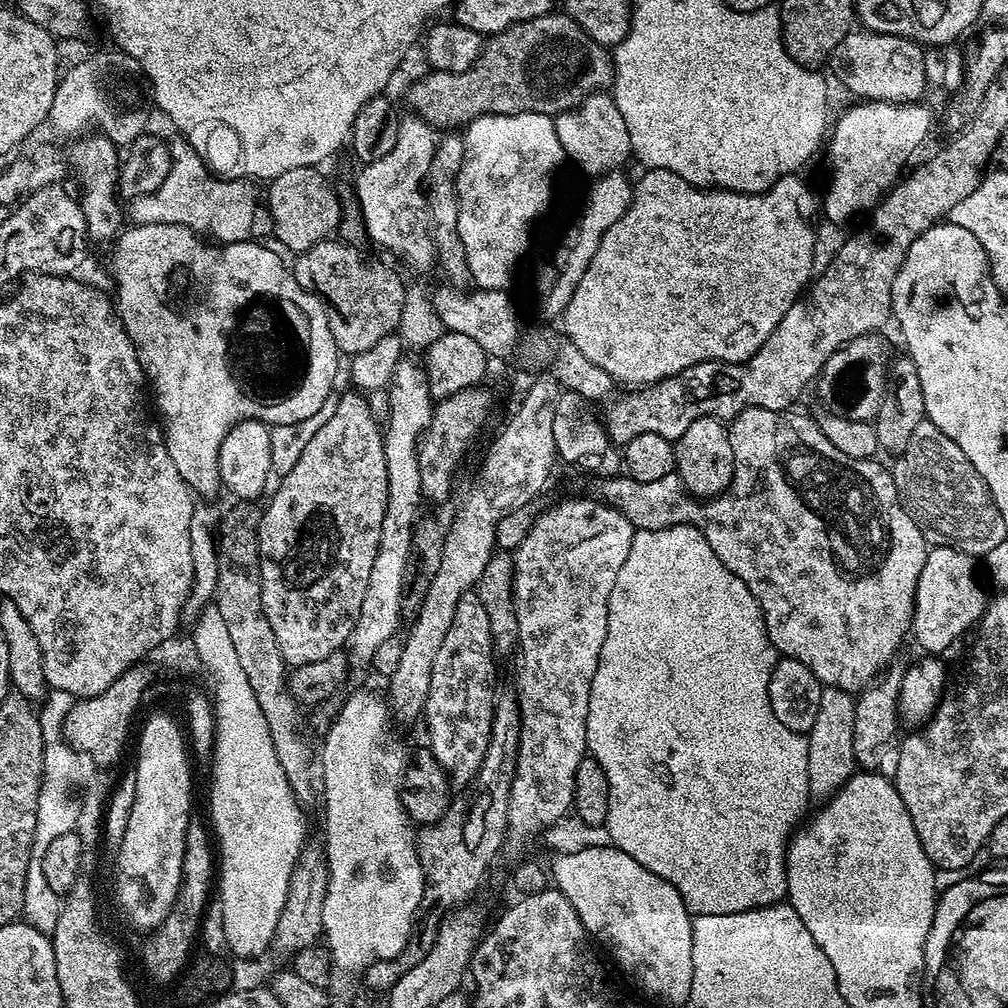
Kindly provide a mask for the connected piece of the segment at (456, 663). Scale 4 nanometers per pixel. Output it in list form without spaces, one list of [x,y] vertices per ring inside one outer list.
[[[466,594],[454,610],[454,620],[430,674],[430,690],[422,713],[428,727],[427,747],[441,764],[449,781],[468,784],[484,764],[492,740],[492,658],[494,649],[490,618],[475,594]]]

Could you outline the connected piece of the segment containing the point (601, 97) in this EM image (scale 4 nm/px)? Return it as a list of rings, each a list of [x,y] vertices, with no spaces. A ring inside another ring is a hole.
[[[607,91],[587,96],[573,111],[562,112],[555,117],[554,123],[565,157],[571,163],[573,160],[588,178],[619,169],[620,163],[626,158],[629,159],[632,150],[630,130],[626,130],[626,122],[622,122],[622,114],[618,114],[616,101]]]

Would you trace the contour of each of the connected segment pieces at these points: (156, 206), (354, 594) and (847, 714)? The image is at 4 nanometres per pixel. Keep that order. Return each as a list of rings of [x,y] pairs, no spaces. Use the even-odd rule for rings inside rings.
[[[176,138],[176,141],[171,141],[168,173],[166,178],[155,186],[156,192],[135,197],[137,200],[133,202],[132,208],[136,211],[136,218],[134,218],[136,224],[185,224],[193,232],[203,234],[222,244],[242,244],[249,239],[254,210],[258,205],[257,185],[247,180],[229,180],[213,174],[187,140]]]
[[[363,391],[339,393],[340,401],[334,415],[326,421],[326,426],[310,438],[306,450],[302,450],[302,458],[294,462],[294,470],[283,473],[280,489],[272,496],[268,509],[263,509],[259,535],[259,575],[261,584],[261,604],[264,607],[266,622],[270,622],[270,630],[274,630],[274,638],[278,638],[278,650],[282,650],[285,665],[295,666],[310,662],[319,662],[327,655],[341,651],[352,636],[354,626],[358,622],[358,610],[362,610],[362,598],[366,598],[366,586],[370,582],[370,570],[374,570],[376,551],[380,549],[380,531],[384,515],[388,512],[388,479],[386,478],[386,454],[384,453],[384,434],[382,424],[376,421],[372,408],[368,405],[369,397]]]
[[[825,687],[820,693],[814,726],[806,734],[808,741],[808,795],[827,801],[853,776],[857,762],[854,756],[853,733],[855,704],[853,693],[841,688]]]

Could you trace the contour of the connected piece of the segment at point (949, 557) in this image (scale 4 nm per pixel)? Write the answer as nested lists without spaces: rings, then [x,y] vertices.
[[[943,547],[928,549],[916,587],[916,608],[912,612],[911,635],[916,635],[917,646],[925,648],[928,654],[946,651],[968,627],[969,631],[979,621],[986,607],[986,595],[976,581],[973,557],[959,548]]]

